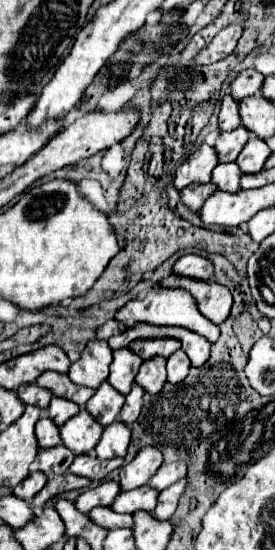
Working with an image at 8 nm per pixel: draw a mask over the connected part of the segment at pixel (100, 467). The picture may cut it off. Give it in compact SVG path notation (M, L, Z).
M77 455L73 465L69 467L69 471L73 475L79 475L79 477L87 477L87 479L105 479L111 471L119 469L123 465L123 459L111 459L111 461L101 461L93 455Z

